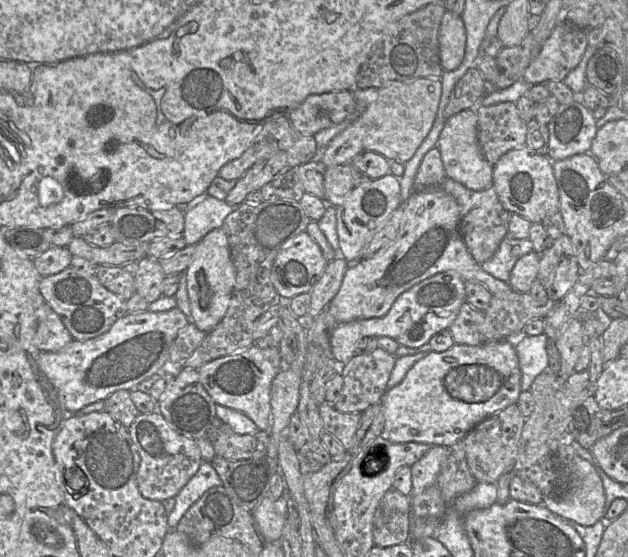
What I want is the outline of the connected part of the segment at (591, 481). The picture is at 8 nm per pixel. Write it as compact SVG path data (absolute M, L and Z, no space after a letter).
M556 444L552 453L556 457L558 464L564 469L560 469L559 488L564 490L559 497L544 497L542 505L551 512L582 526L592 526L604 518L606 497L602 480L596 468L588 461L581 458L570 446Z

